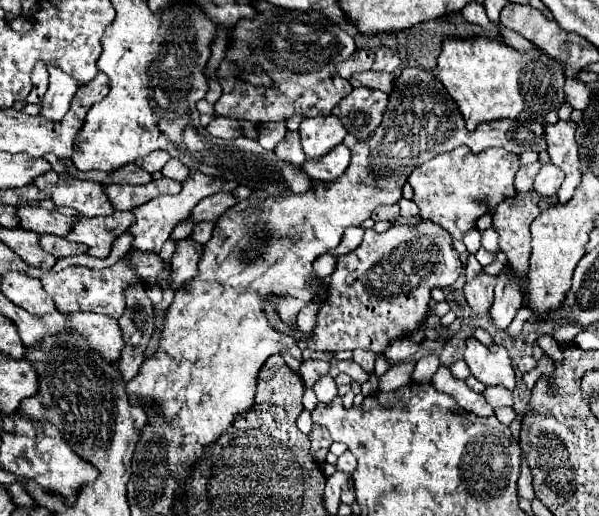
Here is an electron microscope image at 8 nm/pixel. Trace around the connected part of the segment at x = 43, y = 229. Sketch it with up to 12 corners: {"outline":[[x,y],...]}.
{"outline":[[19,205],[19,227],[67,237],[77,217]]}

